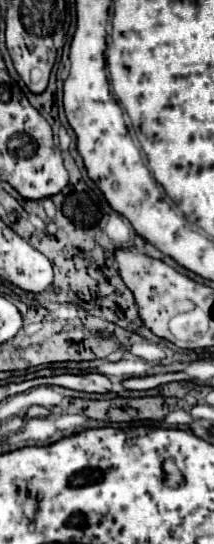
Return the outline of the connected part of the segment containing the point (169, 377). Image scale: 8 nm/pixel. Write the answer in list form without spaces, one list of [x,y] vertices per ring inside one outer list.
[[[173,372],[173,374],[153,374],[153,376],[141,376],[141,378],[127,378],[127,380],[123,380],[123,388],[149,390],[149,388],[157,388],[157,386],[173,382],[173,380],[189,380],[189,376],[185,372]]]

